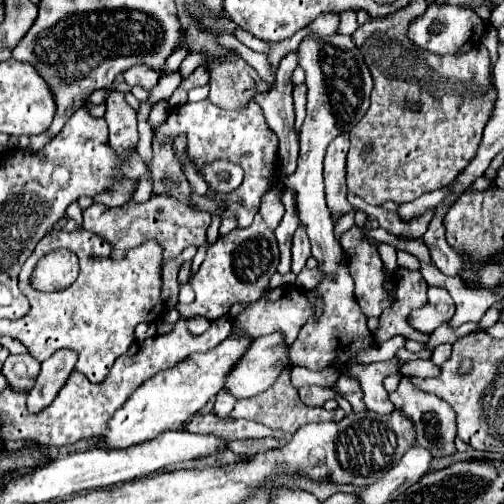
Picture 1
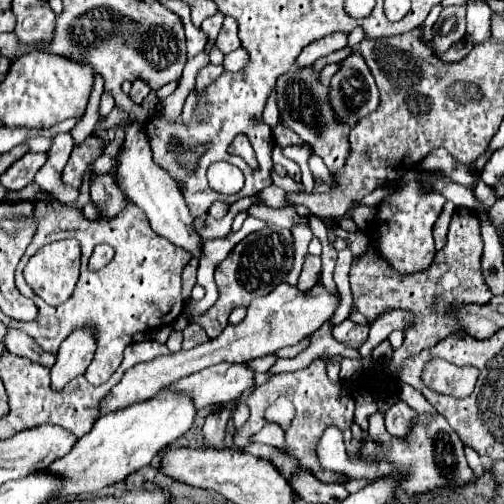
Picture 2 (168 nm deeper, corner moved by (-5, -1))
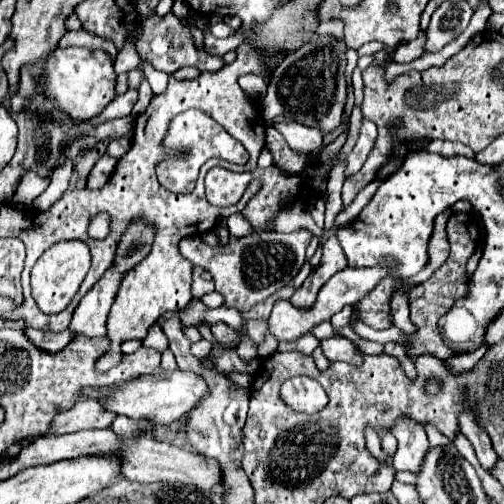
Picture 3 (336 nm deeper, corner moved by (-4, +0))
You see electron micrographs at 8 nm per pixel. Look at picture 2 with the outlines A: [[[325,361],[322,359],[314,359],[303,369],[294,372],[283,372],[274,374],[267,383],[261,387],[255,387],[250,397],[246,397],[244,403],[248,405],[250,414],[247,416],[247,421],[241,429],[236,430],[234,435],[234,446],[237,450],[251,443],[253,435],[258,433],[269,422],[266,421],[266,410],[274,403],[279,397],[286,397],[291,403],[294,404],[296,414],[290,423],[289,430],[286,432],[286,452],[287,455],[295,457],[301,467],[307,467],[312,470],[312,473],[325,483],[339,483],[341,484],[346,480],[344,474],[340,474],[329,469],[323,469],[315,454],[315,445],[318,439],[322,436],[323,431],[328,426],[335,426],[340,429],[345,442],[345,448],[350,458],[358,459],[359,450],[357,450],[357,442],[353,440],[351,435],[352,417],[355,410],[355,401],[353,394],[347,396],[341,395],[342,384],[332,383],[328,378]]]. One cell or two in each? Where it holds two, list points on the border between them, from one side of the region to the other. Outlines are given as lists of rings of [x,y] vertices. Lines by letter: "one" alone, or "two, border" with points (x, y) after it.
A: one

